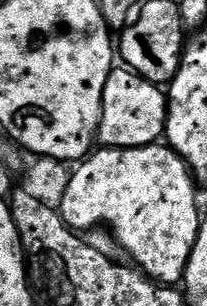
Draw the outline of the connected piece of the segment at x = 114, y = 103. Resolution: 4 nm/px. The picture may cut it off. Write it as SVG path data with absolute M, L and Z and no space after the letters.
M115 68L107 76L107 84L103 88L97 142L110 150L130 150L160 143L168 107L166 91L158 83L148 82L128 68Z

